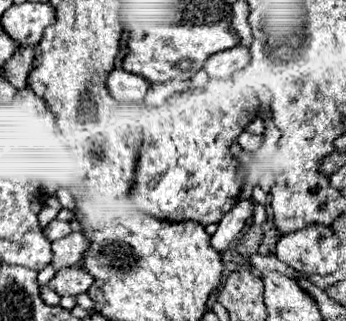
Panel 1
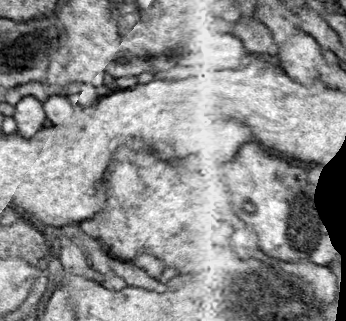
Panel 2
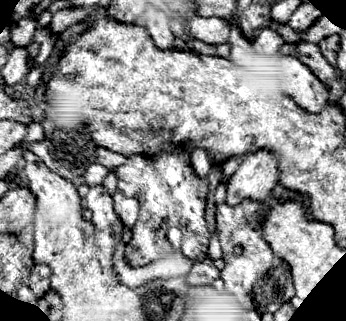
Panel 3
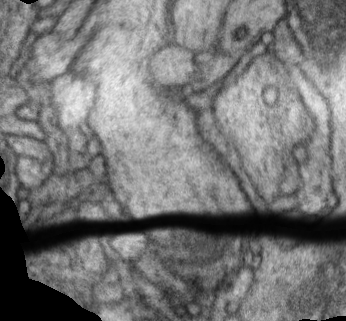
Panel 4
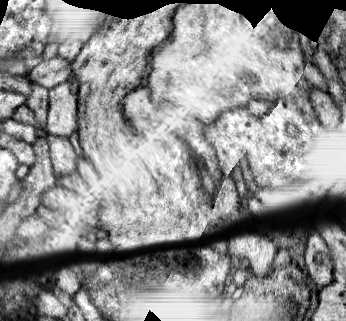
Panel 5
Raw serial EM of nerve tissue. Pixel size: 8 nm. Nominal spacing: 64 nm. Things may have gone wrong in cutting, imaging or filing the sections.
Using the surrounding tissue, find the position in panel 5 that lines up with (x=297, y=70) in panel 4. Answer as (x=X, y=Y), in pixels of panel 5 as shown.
(x=328, y=121)

